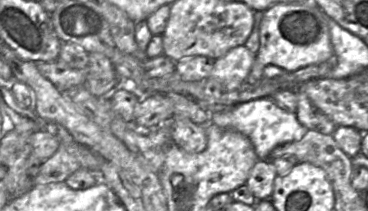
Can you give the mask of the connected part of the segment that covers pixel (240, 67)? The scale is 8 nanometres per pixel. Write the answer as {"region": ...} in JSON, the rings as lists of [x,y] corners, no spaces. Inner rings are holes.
{"region":[[[244,45],[234,47],[215,60],[209,78],[218,80],[227,89],[233,90],[246,79],[255,62],[255,57],[256,54],[250,52]]]}

